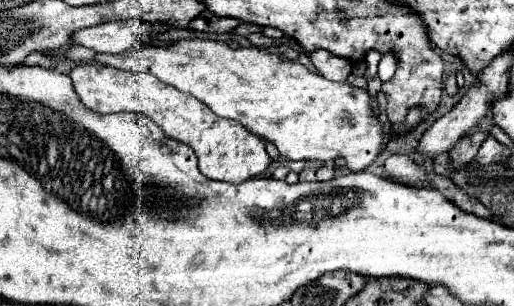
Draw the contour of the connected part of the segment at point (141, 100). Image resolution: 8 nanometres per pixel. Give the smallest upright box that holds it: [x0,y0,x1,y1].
[70,63,270,183]

